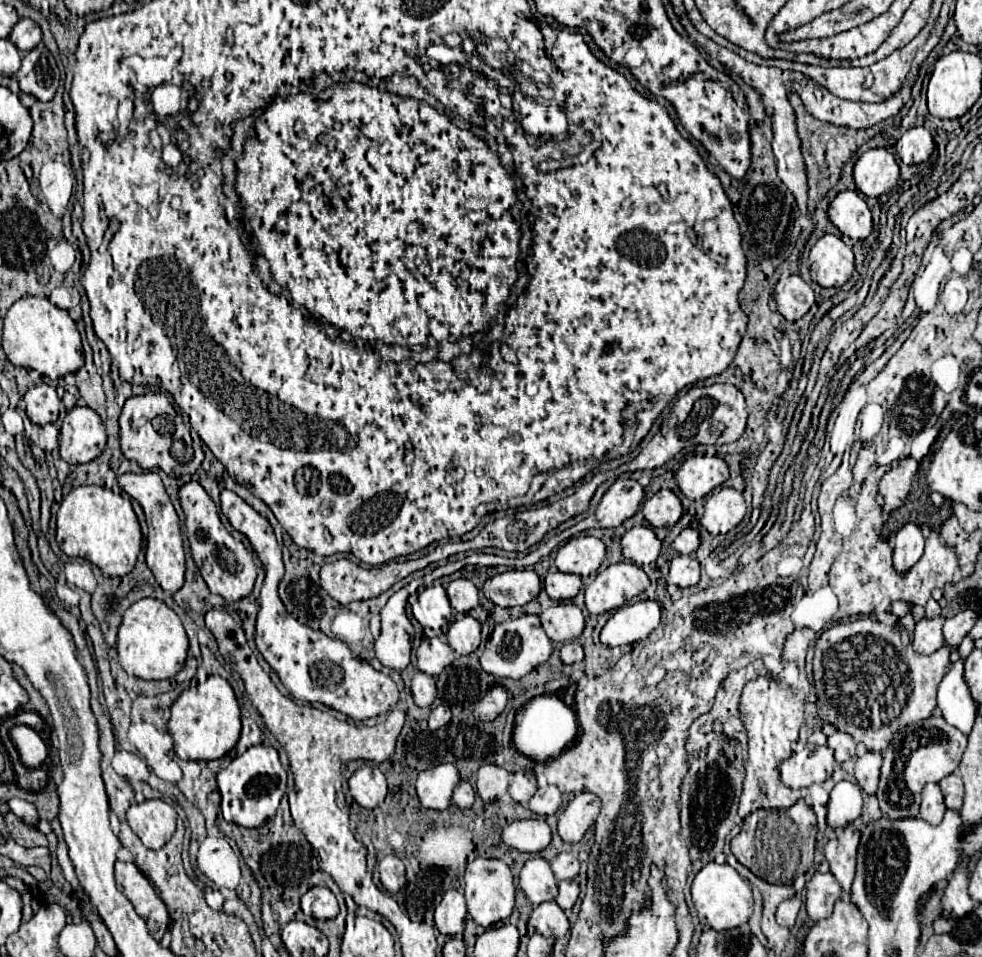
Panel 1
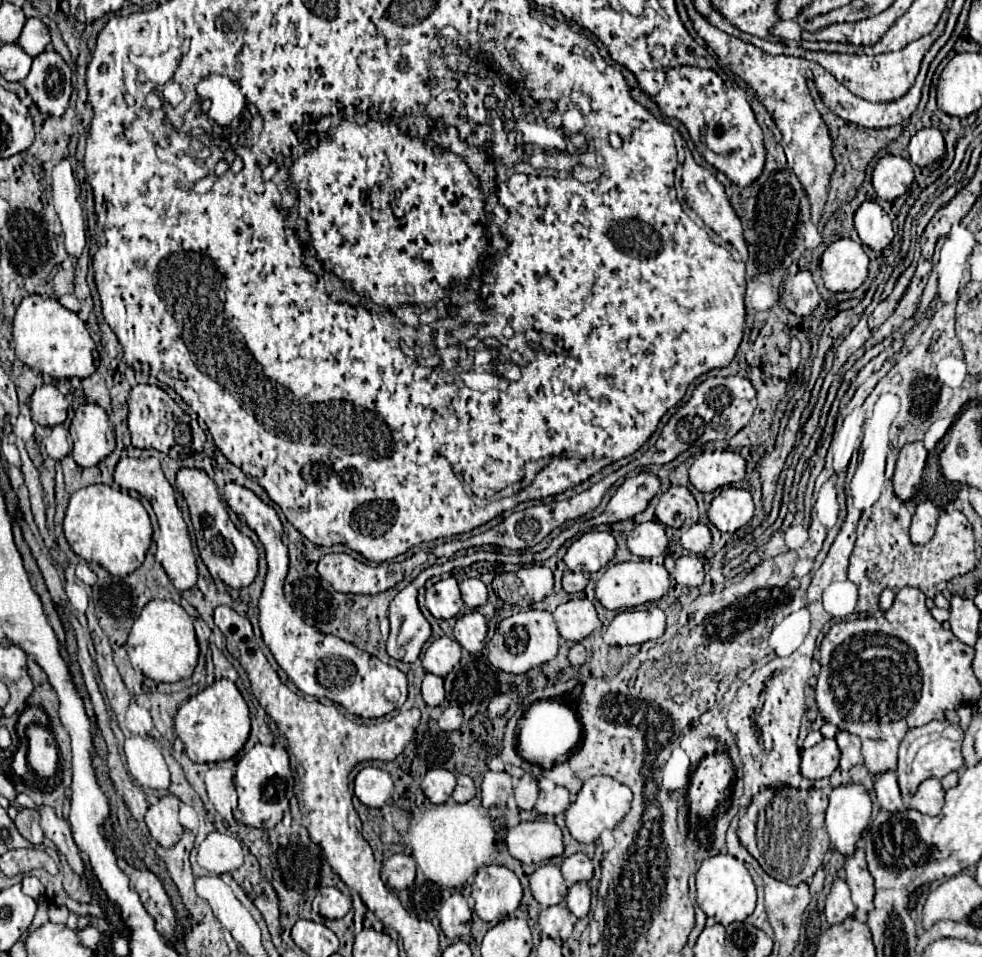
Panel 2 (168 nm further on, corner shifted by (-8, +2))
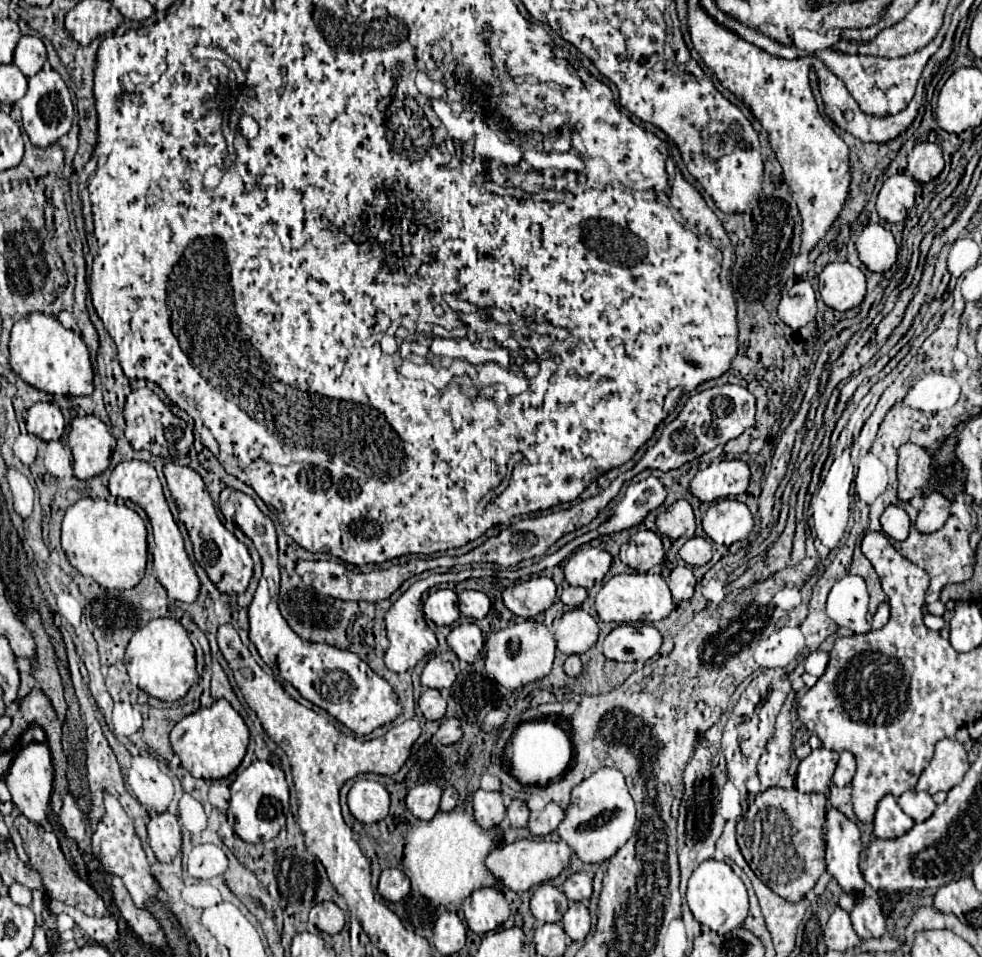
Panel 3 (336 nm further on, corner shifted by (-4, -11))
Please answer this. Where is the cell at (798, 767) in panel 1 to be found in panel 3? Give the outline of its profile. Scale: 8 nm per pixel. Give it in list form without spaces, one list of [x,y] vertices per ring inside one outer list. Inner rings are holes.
[[[816,749],[798,765],[796,789],[800,793],[824,793],[830,787],[838,753],[830,749]]]

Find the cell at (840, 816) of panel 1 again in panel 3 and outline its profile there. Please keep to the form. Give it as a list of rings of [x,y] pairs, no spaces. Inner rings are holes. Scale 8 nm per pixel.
[[[828,807],[828,811],[826,811],[826,871],[854,899],[858,899],[858,893],[864,893],[868,889],[868,885],[866,885],[866,881],[858,869],[860,849],[862,849],[862,841],[860,841],[858,825],[854,821],[850,821],[842,811]]]

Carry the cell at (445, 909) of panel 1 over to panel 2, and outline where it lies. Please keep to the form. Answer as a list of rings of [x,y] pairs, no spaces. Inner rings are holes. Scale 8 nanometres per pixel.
[[[452,894],[438,910],[438,920],[446,938],[462,938],[470,932],[472,922],[472,910],[468,906],[468,900],[462,894]]]

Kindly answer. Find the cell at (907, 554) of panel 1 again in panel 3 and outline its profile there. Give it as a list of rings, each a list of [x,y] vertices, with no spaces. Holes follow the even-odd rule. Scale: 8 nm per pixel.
[[[932,493],[924,499],[924,507],[918,513],[916,529],[918,533],[934,533],[938,531],[946,519],[950,517],[950,501],[940,493]]]

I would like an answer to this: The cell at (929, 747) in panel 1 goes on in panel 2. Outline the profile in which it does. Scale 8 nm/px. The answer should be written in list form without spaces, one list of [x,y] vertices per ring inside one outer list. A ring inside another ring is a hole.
[[[930,722],[926,726],[920,726],[920,728],[912,728],[908,730],[904,742],[900,744],[900,752],[898,752],[898,784],[900,784],[900,790],[902,790],[902,796],[904,800],[908,800],[916,788],[920,786],[922,780],[926,778],[940,778],[940,776],[946,776],[954,770],[960,770],[964,766],[964,758],[962,758],[962,752],[960,752],[960,746],[962,746],[962,728],[958,724],[950,724],[950,722]]]

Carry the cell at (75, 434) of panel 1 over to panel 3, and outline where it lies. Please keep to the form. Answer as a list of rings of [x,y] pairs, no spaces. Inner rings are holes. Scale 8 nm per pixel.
[[[84,415],[72,421],[68,445],[74,457],[74,477],[92,479],[108,469],[116,439],[108,433],[108,427],[98,417]]]

